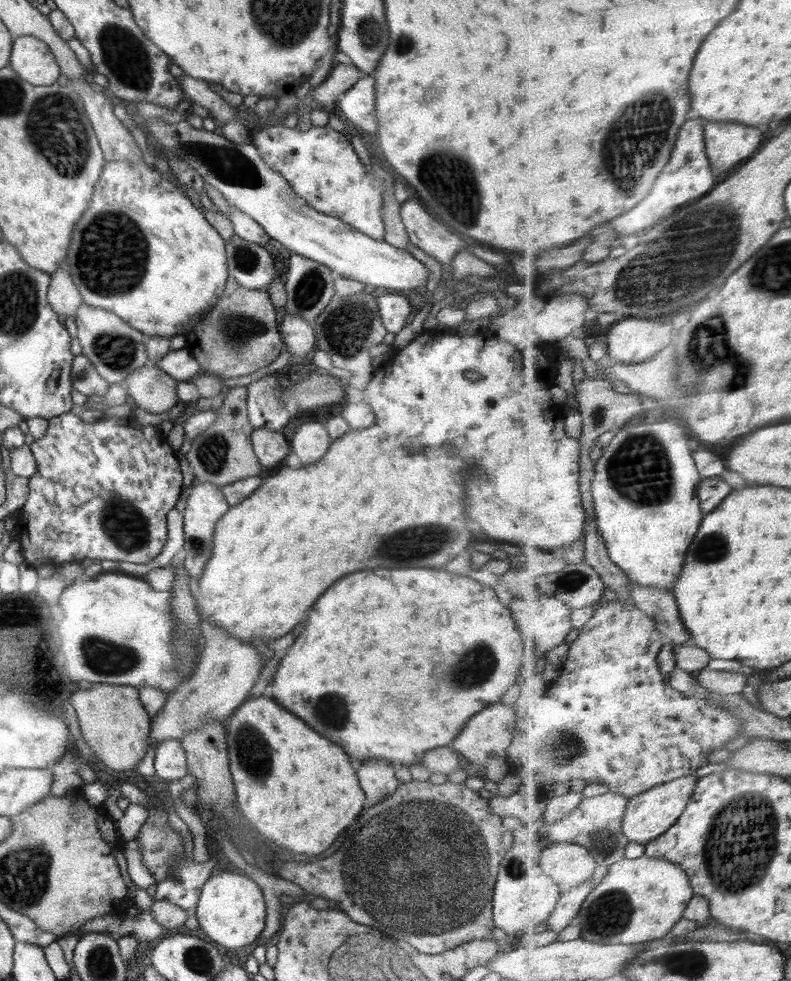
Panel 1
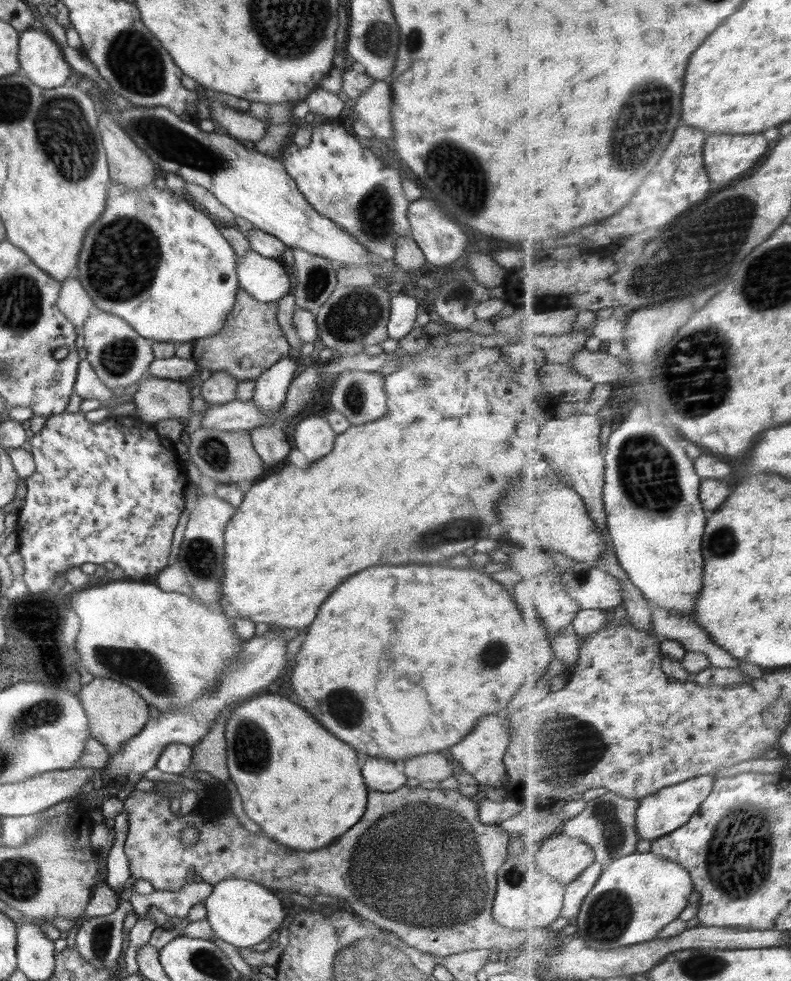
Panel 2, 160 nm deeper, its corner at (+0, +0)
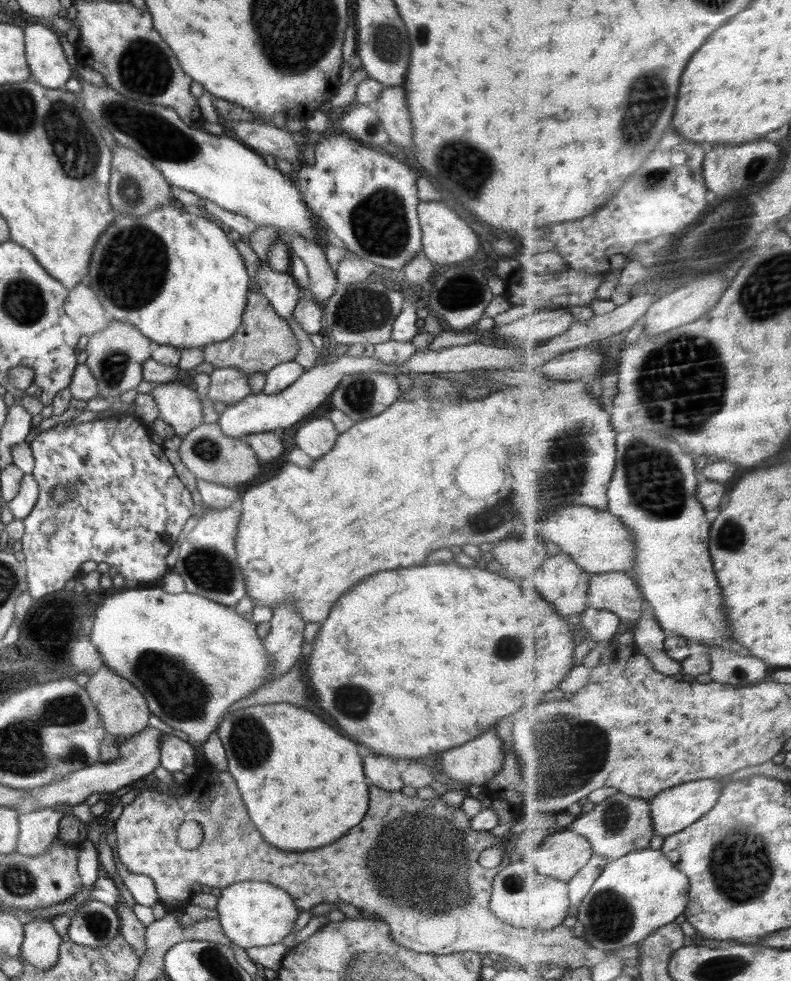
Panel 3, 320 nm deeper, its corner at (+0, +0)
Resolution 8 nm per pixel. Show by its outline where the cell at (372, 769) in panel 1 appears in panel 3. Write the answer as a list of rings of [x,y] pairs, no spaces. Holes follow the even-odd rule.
[[[368,752],[364,756],[364,772],[370,784],[389,791],[400,791],[404,787],[396,760]]]

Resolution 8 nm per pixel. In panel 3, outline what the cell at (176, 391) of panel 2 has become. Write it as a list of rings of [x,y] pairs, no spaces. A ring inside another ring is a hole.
[[[157,383],[157,386],[150,392],[154,397],[160,414],[158,419],[172,426],[176,437],[179,439],[188,435],[193,429],[203,423],[202,403],[198,399],[193,385],[187,383]]]

